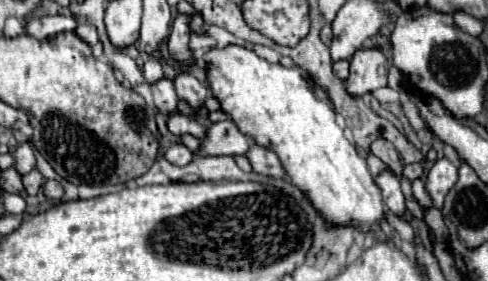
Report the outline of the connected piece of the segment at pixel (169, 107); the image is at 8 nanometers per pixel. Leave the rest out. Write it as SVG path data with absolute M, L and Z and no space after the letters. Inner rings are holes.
M167 78L159 80L157 84L151 86L151 90L153 90L153 102L161 114L171 116L177 112L177 100L179 98L175 94L175 86L171 80L167 80Z

